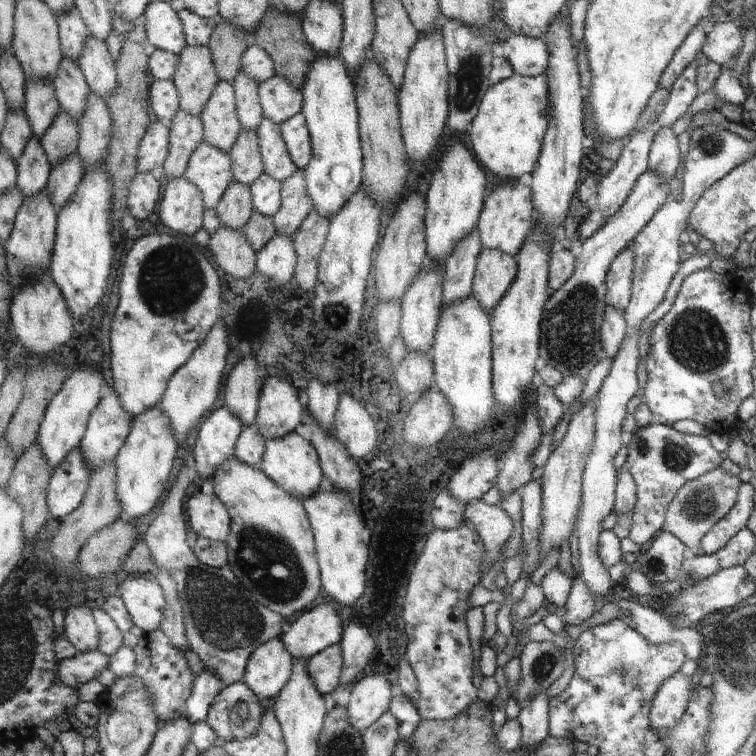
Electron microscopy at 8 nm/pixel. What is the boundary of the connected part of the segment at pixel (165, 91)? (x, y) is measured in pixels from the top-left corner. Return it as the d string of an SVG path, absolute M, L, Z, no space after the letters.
M155 80L150 88L150 105L157 119L172 118L181 110L180 90L171 81Z

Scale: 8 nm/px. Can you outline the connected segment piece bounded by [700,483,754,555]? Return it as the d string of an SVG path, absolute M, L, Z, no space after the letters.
M739 483L735 504L700 538L701 554L710 555L723 548L745 522L753 510L754 488L749 483Z

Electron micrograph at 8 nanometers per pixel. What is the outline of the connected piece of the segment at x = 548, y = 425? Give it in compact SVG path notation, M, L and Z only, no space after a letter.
M538 384L537 394L536 408L539 411L536 415L542 422L544 434L553 434L553 428L561 422L568 406L557 398L554 388L550 386Z

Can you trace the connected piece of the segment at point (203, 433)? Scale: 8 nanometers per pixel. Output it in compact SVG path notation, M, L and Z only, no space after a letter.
M225 404L215 409L200 426L193 456L199 481L213 478L215 471L236 454L244 422Z

